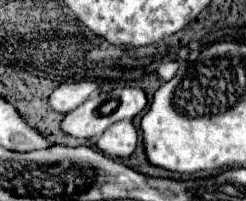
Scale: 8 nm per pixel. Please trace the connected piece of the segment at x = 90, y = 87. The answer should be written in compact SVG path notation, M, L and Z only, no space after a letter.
M79 79L79 81L71 81L71 83L61 83L51 93L49 105L55 111L69 113L75 107L79 107L83 101L87 101L91 95L95 95L97 91L99 91L99 85L93 79Z

